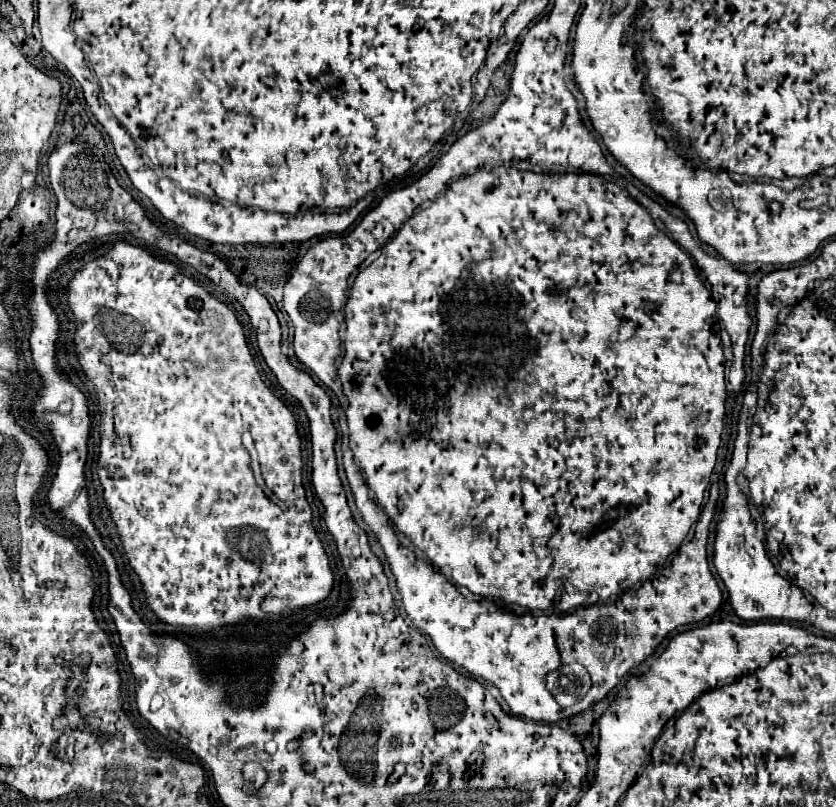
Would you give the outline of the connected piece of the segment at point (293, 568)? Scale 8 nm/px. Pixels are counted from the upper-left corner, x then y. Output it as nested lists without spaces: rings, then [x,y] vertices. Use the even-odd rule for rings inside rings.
[[[117,241],[115,247],[105,257],[99,257],[83,265],[81,271],[69,281],[67,297],[69,297],[69,307],[73,309],[75,321],[77,321],[75,343],[77,343],[81,367],[87,373],[87,377],[95,383],[99,399],[105,399],[105,385],[109,385],[107,401],[115,405],[113,429],[101,431],[101,453],[99,453],[99,463],[97,463],[99,465],[97,475],[105,489],[105,501],[113,513],[113,521],[117,523],[125,555],[143,583],[149,609],[153,609],[161,621],[167,621],[175,627],[199,627],[201,631],[207,633],[219,625],[239,623],[245,617],[259,617],[259,607],[265,597],[287,597],[287,607],[293,611],[299,607],[323,601],[333,587],[333,573],[331,573],[325,549],[313,529],[311,507],[305,499],[305,489],[301,485],[303,463],[301,463],[301,441],[297,435],[297,423],[295,423],[293,413],[285,407],[285,403],[277,399],[261,381],[259,371],[253,365],[247,341],[245,341],[245,331],[235,319],[233,311],[225,303],[211,297],[203,287],[195,285],[189,277],[183,277],[183,275],[179,277],[179,271],[174,263],[159,261],[145,249],[125,243],[125,241]],[[109,271],[121,271],[121,277],[117,283],[111,281]],[[246,430],[251,433],[255,449],[257,449],[261,473],[265,479],[265,489],[257,485],[253,469],[251,469],[249,451],[241,443],[241,435]]]

